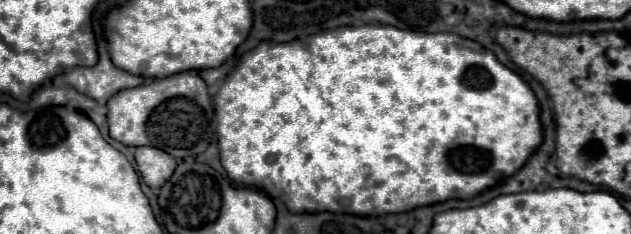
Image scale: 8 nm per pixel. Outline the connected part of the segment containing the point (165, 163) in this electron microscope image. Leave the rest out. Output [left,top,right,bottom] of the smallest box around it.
[134,146,176,188]

